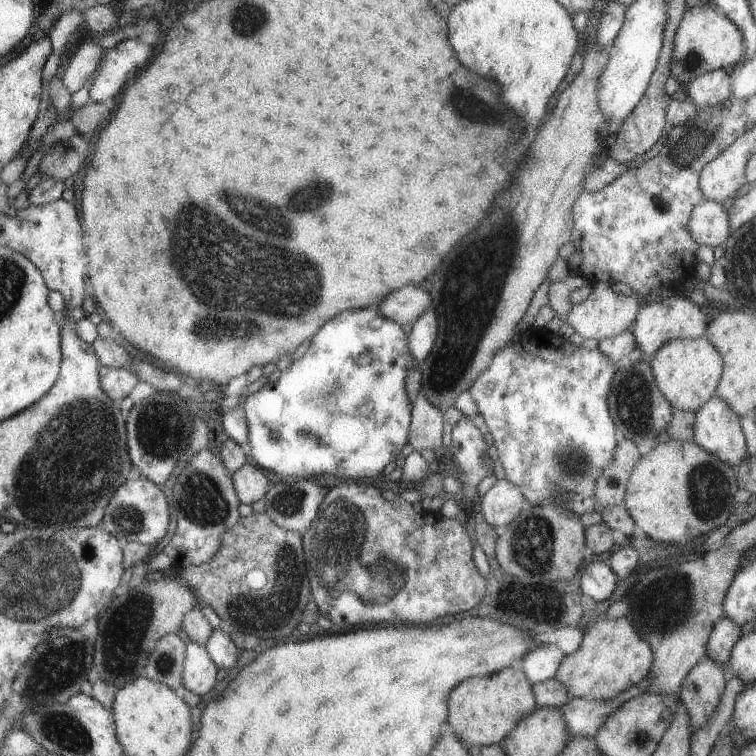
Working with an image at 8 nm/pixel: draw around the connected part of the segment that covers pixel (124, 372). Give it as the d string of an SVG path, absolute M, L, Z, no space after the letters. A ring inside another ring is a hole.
M101 367L100 385L112 400L123 400L141 382L128 368Z

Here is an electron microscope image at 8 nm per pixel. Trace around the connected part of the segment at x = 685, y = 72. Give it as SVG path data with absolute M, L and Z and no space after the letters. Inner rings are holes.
M705 1L700 5L688 7L676 28L670 64L671 76L680 83L688 84L703 73L735 67L743 54L744 40L738 26L730 18L718 14L713 6Z

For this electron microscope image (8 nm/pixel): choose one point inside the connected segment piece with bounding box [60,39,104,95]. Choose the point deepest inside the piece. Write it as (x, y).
(81, 65)

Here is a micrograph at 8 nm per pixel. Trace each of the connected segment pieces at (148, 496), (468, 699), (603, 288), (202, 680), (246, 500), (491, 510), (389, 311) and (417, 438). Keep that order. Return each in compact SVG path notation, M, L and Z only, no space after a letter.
M143 477L136 480L128 479L114 492L114 496L106 506L104 518L97 528L112 534L123 543L132 542L153 547L167 534L170 524L169 514L168 500L160 490L160 486Z
M509 666L482 678L468 678L460 682L447 698L447 722L449 730L464 748L499 745L507 734L536 708L560 708L570 700L568 690L556 682L556 677L530 684L524 671L518 666Z
M598 281L592 285L591 294L580 304L573 306L572 310L564 316L554 314L552 319L545 325L548 331L557 332L564 323L570 325L583 339L602 341L603 339L621 334L633 326L638 316L643 301L640 298L616 294L610 283Z
M190 641L185 648L185 658L182 666L182 686L186 690L202 697L212 690L216 682L218 668L210 660L206 647Z
M249 460L231 478L239 502L244 505L254 504L270 489L270 482L264 472Z
M507 479L498 480L480 498L480 513L486 523L494 528L510 524L529 506L518 486Z
M428 285L401 286L380 300L376 309L385 317L394 320L398 325L412 324L433 306Z
M422 392L412 399L412 420L408 442L414 451L435 452L442 446L444 414L424 398Z

